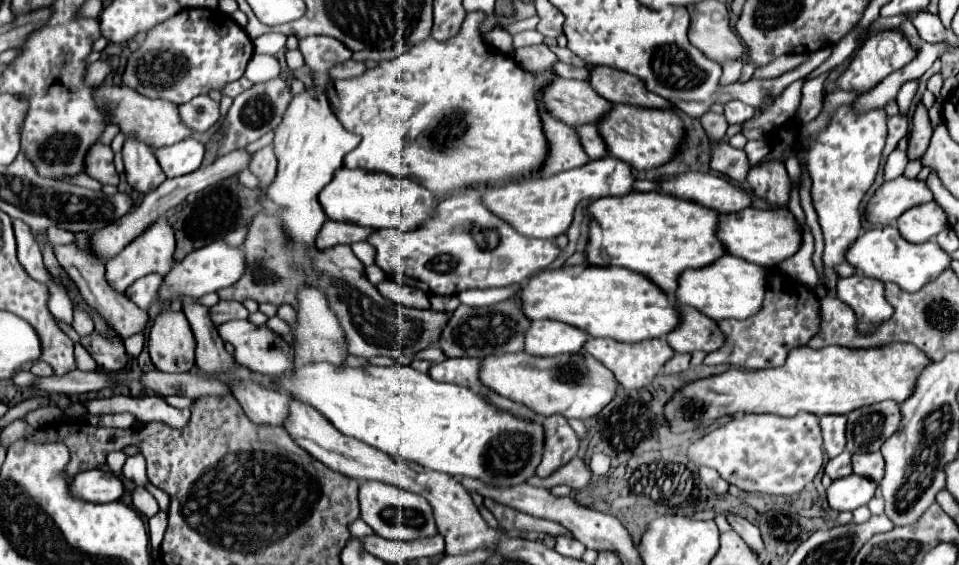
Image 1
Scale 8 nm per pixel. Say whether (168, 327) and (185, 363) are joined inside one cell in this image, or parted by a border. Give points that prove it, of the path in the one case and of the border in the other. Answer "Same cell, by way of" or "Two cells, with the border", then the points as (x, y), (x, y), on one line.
Same cell, by way of (173, 345)

